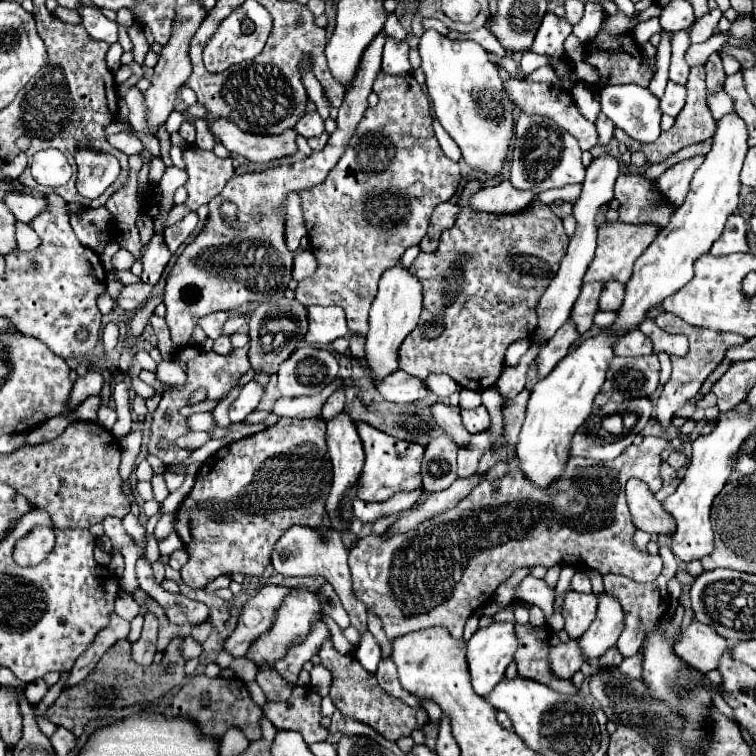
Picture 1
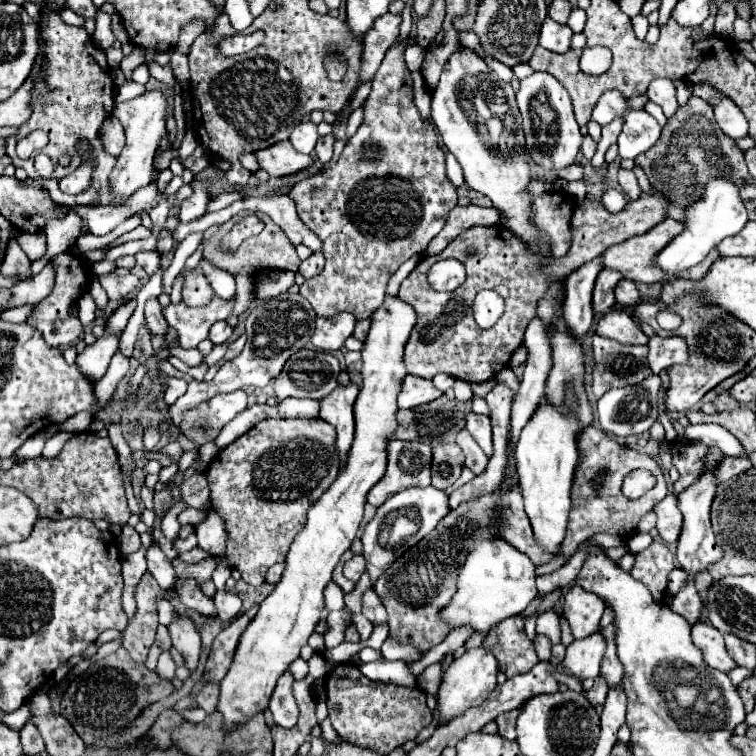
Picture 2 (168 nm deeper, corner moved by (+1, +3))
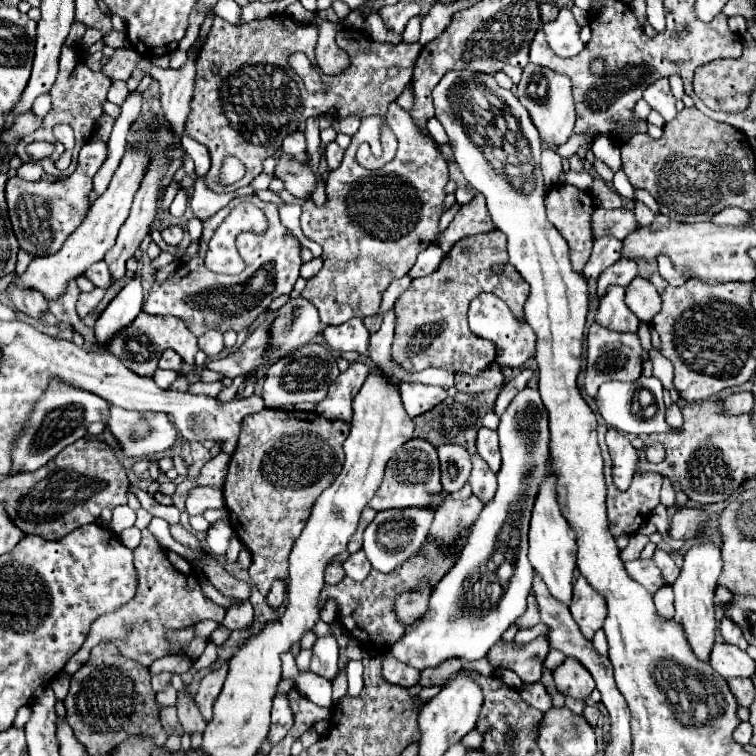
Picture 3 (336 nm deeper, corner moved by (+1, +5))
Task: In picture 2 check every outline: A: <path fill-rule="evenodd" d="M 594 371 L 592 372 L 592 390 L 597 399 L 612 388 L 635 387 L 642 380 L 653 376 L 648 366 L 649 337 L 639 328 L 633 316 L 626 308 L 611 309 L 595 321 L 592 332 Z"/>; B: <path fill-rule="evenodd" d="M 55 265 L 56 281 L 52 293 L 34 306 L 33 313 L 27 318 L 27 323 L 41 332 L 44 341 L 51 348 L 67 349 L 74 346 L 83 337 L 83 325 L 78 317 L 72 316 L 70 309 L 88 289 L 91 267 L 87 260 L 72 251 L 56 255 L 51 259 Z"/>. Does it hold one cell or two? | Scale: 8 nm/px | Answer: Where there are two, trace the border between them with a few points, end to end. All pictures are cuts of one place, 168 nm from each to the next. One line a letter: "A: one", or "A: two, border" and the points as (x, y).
A: two, border (593, 332), (622, 343), (646, 345)
B: one

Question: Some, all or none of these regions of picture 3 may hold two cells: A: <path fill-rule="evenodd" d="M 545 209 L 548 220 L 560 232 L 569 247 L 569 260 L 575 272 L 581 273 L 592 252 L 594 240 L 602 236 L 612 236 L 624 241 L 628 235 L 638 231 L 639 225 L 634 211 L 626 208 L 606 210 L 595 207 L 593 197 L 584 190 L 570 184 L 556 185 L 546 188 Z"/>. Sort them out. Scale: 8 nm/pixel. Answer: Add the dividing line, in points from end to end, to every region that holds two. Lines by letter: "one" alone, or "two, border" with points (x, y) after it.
A: two, border (594, 206), (590, 214), (590, 232), (595, 238)

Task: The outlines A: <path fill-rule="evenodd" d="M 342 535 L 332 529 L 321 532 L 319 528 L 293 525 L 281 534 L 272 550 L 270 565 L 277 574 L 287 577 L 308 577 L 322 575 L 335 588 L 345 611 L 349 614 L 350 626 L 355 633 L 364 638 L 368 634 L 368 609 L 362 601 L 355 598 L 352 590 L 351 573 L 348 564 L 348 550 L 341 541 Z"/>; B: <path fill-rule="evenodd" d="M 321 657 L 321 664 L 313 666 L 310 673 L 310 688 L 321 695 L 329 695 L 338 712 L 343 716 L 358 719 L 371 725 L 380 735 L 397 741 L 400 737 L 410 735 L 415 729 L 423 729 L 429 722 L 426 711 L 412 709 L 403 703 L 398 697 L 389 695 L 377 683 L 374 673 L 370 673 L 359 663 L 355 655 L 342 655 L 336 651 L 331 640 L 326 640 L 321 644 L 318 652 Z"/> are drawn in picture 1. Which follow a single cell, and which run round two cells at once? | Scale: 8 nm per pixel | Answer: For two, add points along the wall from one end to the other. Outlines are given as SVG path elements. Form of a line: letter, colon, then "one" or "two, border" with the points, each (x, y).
A: one
B: two, border (320, 664), (332, 676), (328, 694)

